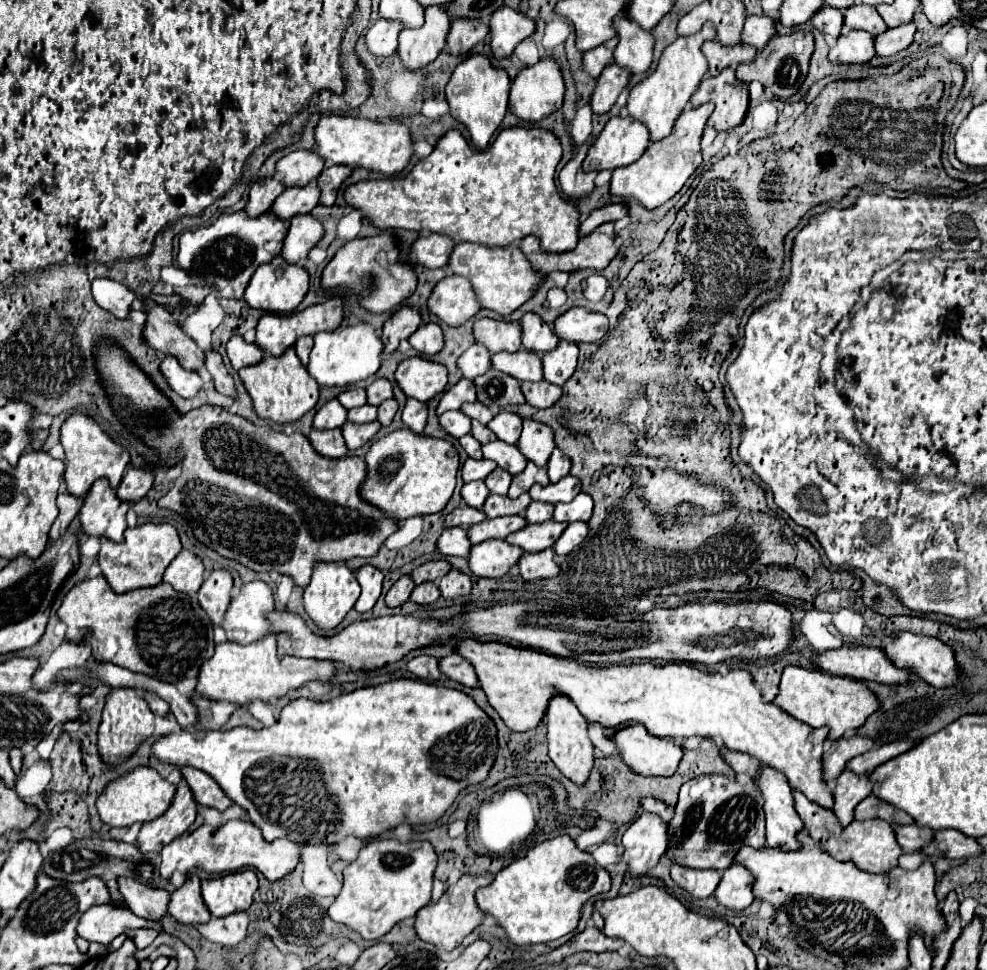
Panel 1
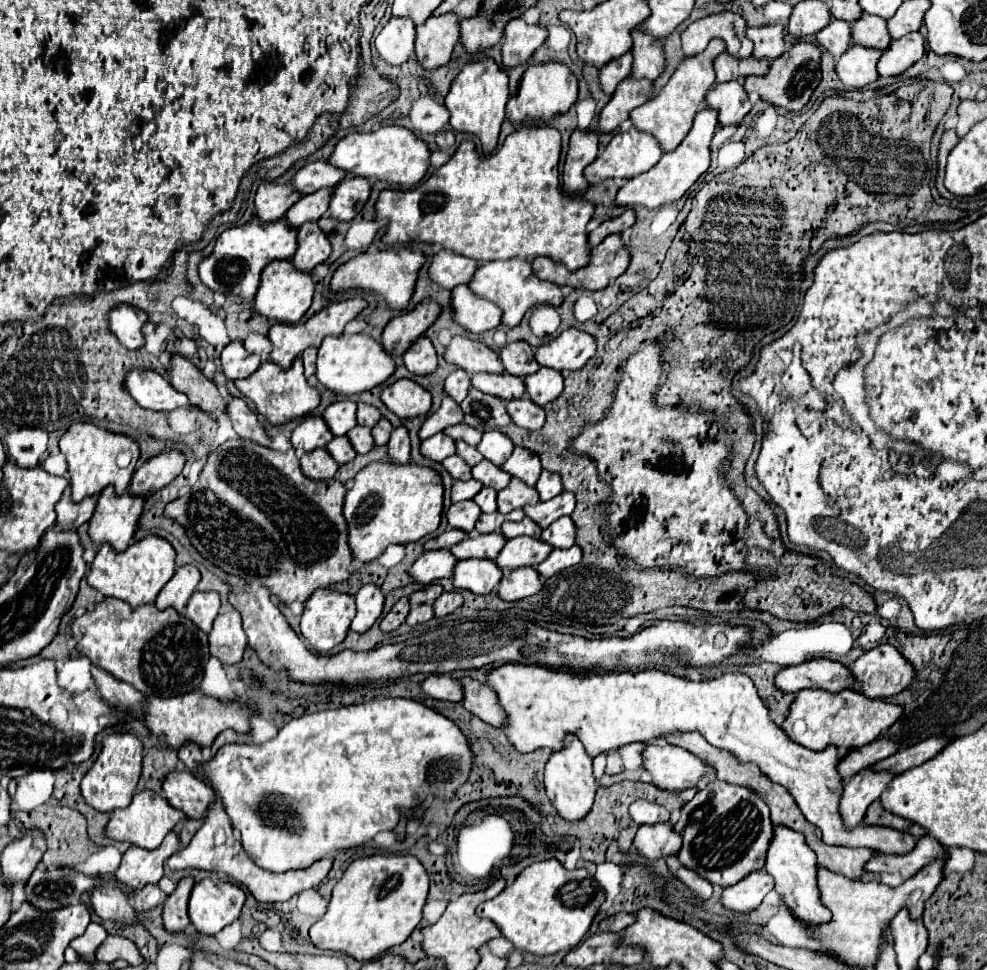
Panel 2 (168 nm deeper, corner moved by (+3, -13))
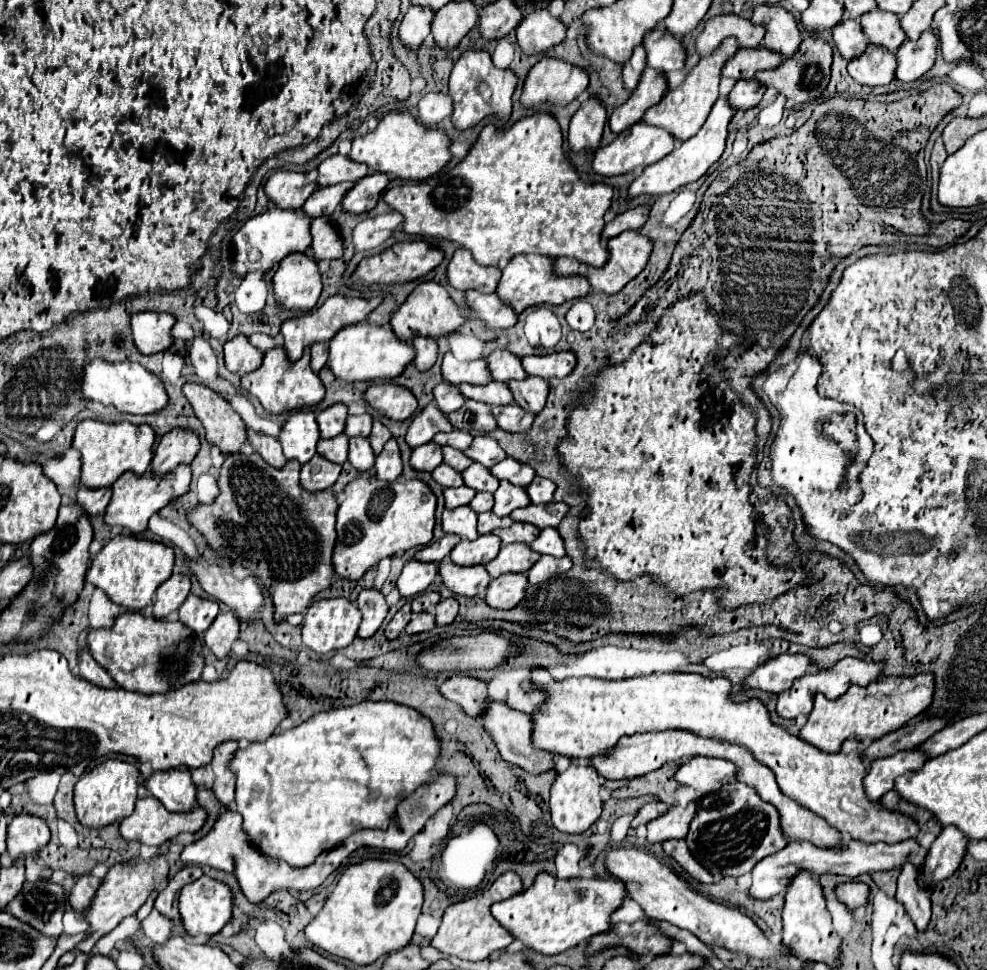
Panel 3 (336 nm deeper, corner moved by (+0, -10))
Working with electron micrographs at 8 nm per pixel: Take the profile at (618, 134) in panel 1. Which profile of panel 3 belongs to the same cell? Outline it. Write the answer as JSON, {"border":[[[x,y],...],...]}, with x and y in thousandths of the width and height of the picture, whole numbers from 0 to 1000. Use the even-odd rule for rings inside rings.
{"border":[[[646,126],[646,128],[638,130],[636,134],[632,134],[630,138],[626,138],[620,148],[604,155],[602,165],[600,165],[600,175],[610,181],[626,181],[626,179],[640,177],[646,171],[655,173],[655,171],[671,165],[681,155],[683,155],[683,142],[679,136],[665,132],[665,130],[657,130],[655,126]]]}

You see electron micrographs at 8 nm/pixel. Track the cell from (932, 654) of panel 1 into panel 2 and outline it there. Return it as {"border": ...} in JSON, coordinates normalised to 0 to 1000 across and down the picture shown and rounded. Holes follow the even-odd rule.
{"border":[[[899,663],[874,673],[860,692],[866,700],[862,710],[878,716],[880,721],[909,716],[921,708],[927,698],[919,679]]]}

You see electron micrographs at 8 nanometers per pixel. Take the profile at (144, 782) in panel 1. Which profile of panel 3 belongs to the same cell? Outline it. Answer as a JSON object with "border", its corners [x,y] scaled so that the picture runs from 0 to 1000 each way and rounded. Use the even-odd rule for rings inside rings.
{"border":[[[156,821],[140,823],[136,837],[122,847],[126,866],[138,866],[148,872],[164,872],[182,858],[199,858],[209,843],[207,833],[199,831],[195,837],[170,837]]]}

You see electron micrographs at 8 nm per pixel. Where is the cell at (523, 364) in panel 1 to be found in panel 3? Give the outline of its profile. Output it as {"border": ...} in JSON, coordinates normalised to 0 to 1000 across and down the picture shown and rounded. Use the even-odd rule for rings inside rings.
{"border":[[[498,392],[496,396],[466,396],[466,404],[472,410],[486,412],[486,414],[492,414],[498,419],[521,414],[521,408],[519,408],[519,402],[515,400],[515,396],[503,394],[503,392]]]}

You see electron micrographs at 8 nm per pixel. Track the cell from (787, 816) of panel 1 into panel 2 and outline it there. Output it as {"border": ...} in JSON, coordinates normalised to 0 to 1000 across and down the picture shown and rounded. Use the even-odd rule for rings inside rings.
{"border":[[[785,853],[783,869],[777,877],[775,896],[785,906],[785,919],[789,921],[793,933],[803,941],[807,949],[812,949],[816,956],[840,952],[842,939],[832,931],[828,916],[828,888],[812,859],[797,853]]]}

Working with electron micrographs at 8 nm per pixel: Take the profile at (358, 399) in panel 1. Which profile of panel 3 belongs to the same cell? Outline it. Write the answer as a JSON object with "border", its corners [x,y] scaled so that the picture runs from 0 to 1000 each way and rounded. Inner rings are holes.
{"border":[[[344,414],[326,423],[320,431],[326,452],[338,452],[338,449],[347,447],[351,441],[351,431],[353,431],[353,419],[344,416]]]}

